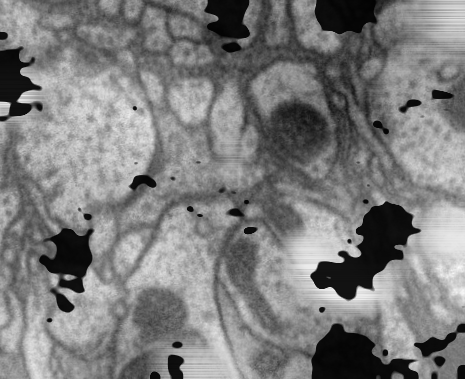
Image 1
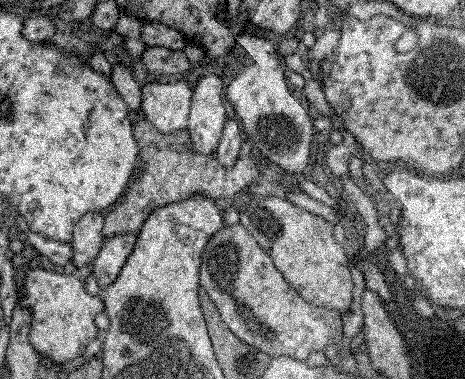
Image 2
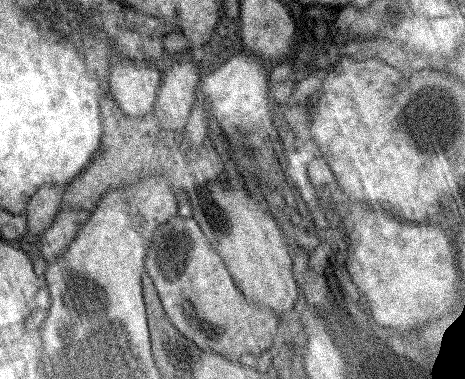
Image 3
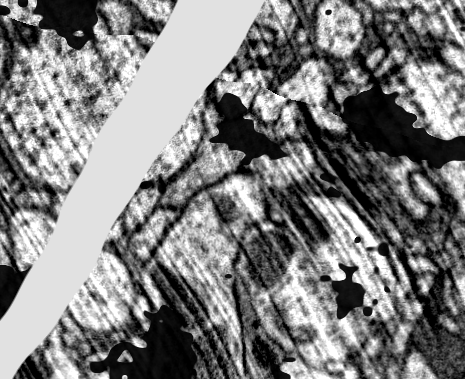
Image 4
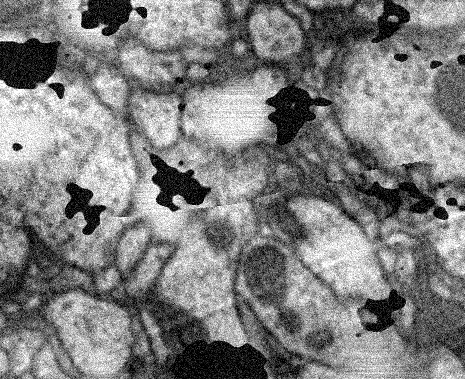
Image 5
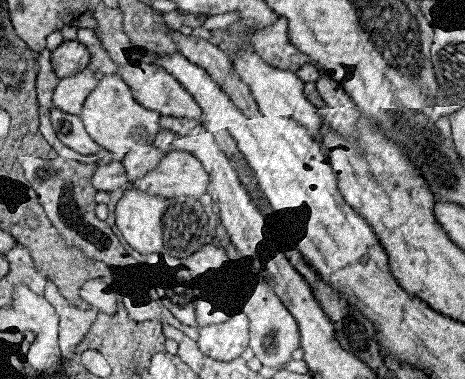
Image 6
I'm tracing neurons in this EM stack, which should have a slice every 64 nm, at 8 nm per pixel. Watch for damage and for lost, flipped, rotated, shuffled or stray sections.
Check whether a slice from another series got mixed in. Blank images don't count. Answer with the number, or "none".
6

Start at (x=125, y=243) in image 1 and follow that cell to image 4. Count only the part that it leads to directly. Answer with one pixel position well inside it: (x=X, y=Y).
(x=142, y=242)

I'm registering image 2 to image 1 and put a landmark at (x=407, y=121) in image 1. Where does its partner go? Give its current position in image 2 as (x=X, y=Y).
(x=365, y=96)

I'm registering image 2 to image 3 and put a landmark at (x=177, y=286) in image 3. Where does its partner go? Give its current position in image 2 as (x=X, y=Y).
(x=232, y=292)

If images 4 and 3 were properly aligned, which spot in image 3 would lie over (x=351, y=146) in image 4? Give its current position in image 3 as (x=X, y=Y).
(x=261, y=139)

